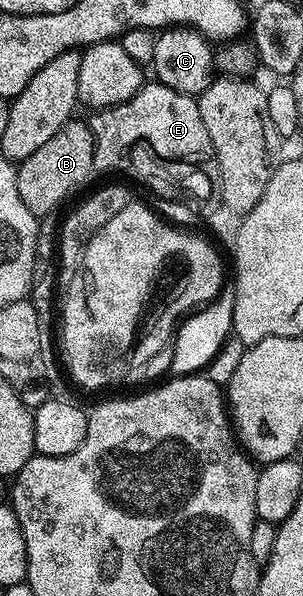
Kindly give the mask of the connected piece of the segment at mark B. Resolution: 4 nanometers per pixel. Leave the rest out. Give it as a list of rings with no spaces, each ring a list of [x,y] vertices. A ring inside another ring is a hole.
[[[69,121],[64,124],[46,145],[41,145],[37,151],[30,153],[30,157],[19,160],[16,168],[18,181],[18,197],[30,209],[30,213],[37,217],[53,214],[75,191],[80,191],[92,175],[97,174],[94,161],[96,142],[92,137],[92,130],[87,122],[76,123]]]

